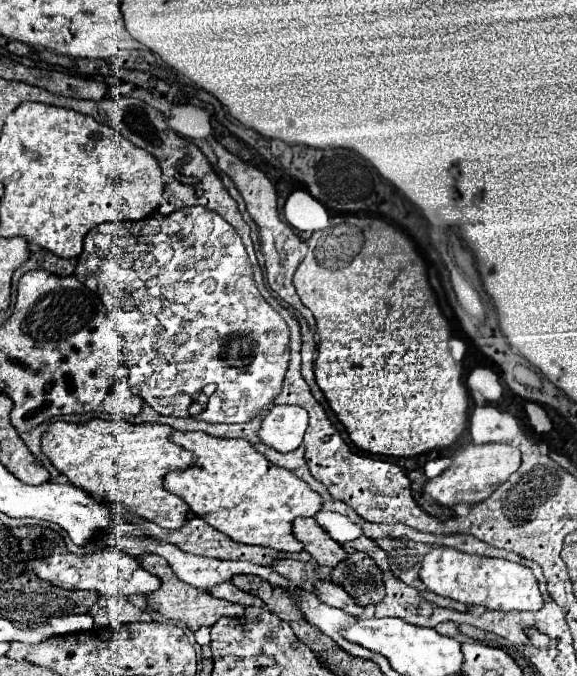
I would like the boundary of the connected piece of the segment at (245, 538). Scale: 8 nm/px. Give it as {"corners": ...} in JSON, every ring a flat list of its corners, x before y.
{"corners":[[203,431,181,433,169,437,173,443,195,455,195,463,185,471,171,471,163,479,163,487,179,495,189,509,219,529,233,541,245,545,263,545,277,551,303,551,291,533,295,517,313,517,321,509,321,497,293,471,277,467,257,453,245,439,219,439]]}

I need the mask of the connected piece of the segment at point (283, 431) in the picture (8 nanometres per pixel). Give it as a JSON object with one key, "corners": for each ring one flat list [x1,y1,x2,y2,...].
{"corners":[[273,405,265,415,259,439,281,453,289,453,297,449,303,441,303,433,307,429,307,411,297,405]]}

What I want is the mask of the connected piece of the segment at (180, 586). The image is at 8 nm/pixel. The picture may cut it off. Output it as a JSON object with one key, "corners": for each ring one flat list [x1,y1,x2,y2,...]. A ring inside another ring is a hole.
{"corners":[[171,575,167,579,161,581,161,587,149,595,145,595,145,601,147,605,161,613,165,619,173,619,173,621,183,621,191,631,197,631,199,627,207,625,211,627,219,617,227,615,227,617,241,617,243,613,243,605,237,605,237,603,231,603,231,601,225,601,225,599,217,599,213,597,211,593,205,593,205,591,199,591,199,589,193,589,191,585,185,585,185,581,181,581,177,575]]}

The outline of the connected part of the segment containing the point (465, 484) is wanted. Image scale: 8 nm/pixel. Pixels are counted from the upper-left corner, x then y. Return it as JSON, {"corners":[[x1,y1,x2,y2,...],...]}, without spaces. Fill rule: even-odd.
{"corners":[[487,443,487,445,467,445,461,453,453,457,451,467,447,467,439,477,429,479,423,491,431,495,441,505,473,505,487,499,499,485,503,485,515,469,521,465,519,449,505,443]]}

